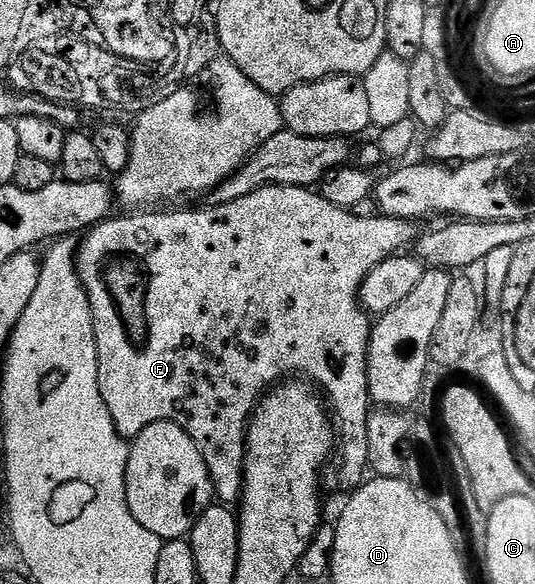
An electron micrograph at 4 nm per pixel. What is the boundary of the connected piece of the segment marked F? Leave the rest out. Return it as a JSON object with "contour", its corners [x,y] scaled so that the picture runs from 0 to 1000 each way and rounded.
{"contour":[[[501,317],[484,327],[469,327],[469,334],[454,334],[454,341],[439,341],[439,348],[381,356],[361,358],[355,365],[256,361],[250,363],[256,365],[250,372],[213,370],[164,394],[155,406],[159,414],[153,411],[144,428],[144,469],[159,488],[181,568],[185,670],[193,676],[193,690],[200,690],[200,704],[207,704],[207,717],[222,745],[236,752],[252,750],[260,738],[267,738],[267,731],[282,731],[282,724],[292,721],[318,721],[342,731],[342,738],[357,745],[364,765],[372,765],[379,793],[387,793],[404,856],[413,861],[443,861],[450,856],[450,836],[458,832],[458,745],[465,716],[488,692],[490,680],[512,659],[542,642],[561,642],[611,682],[611,700],[619,709],[626,743],[628,789],[632,788],[630,805],[622,810],[624,827],[639,830],[647,841],[669,836],[684,822],[692,801],[686,735],[693,705],[686,649],[693,543],[675,524],[675,493],[686,471],[708,457],[708,450],[763,428],[757,425],[763,420],[766,425],[778,414],[783,404],[781,387],[770,378],[718,368],[673,372],[673,363],[636,358],[626,354],[626,348],[611,348],[611,341],[583,322],[561,324],[535,317]]]}

